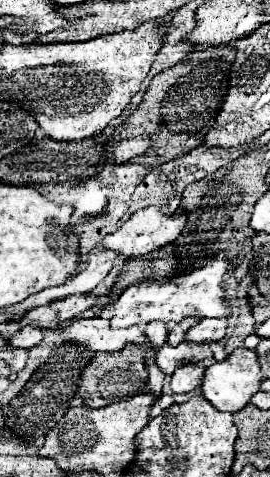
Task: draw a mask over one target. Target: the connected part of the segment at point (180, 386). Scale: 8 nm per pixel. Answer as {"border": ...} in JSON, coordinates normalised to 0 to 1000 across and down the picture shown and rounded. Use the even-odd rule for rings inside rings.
{"border":[[[722,761],[707,769],[663,769],[633,790],[641,824],[700,824],[744,811],[744,795],[759,786],[767,761]]]}

